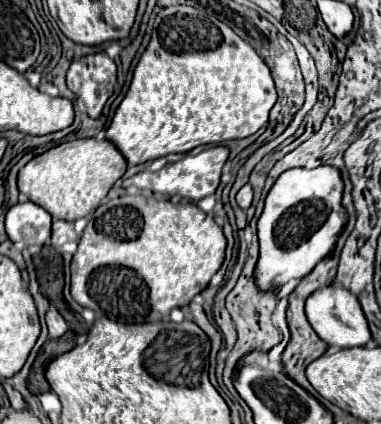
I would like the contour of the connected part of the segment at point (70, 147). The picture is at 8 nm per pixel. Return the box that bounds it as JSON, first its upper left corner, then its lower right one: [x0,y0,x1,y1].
[18,139,126,221]

